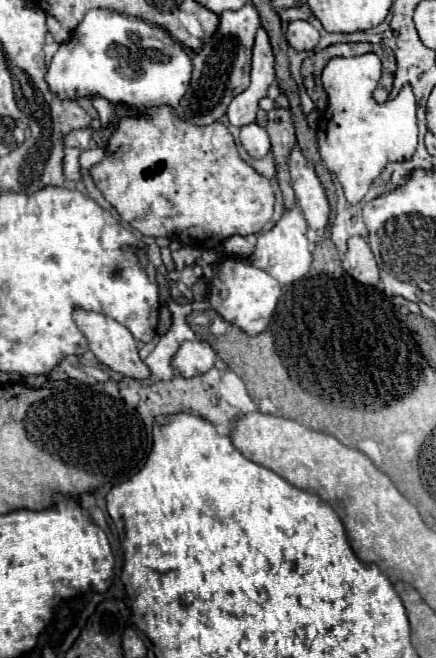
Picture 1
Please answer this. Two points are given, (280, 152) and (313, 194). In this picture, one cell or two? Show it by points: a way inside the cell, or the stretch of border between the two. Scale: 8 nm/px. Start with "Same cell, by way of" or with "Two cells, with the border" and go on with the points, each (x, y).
Two cells, with the border (295, 148), (291, 151), (291, 154), (289, 155), (287, 165), (291, 178), (291, 187), (296, 197), (296, 206)

